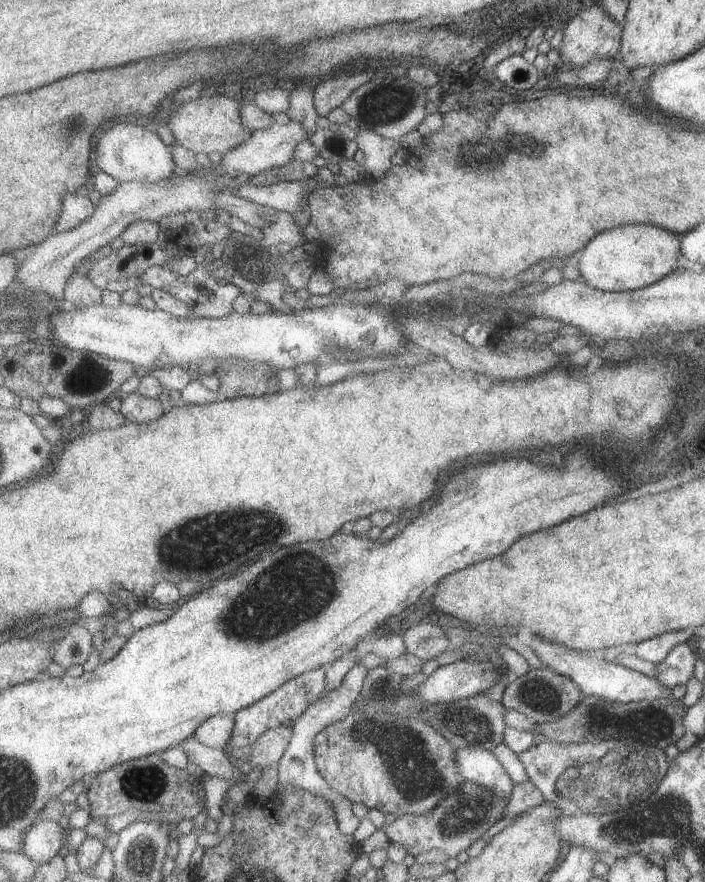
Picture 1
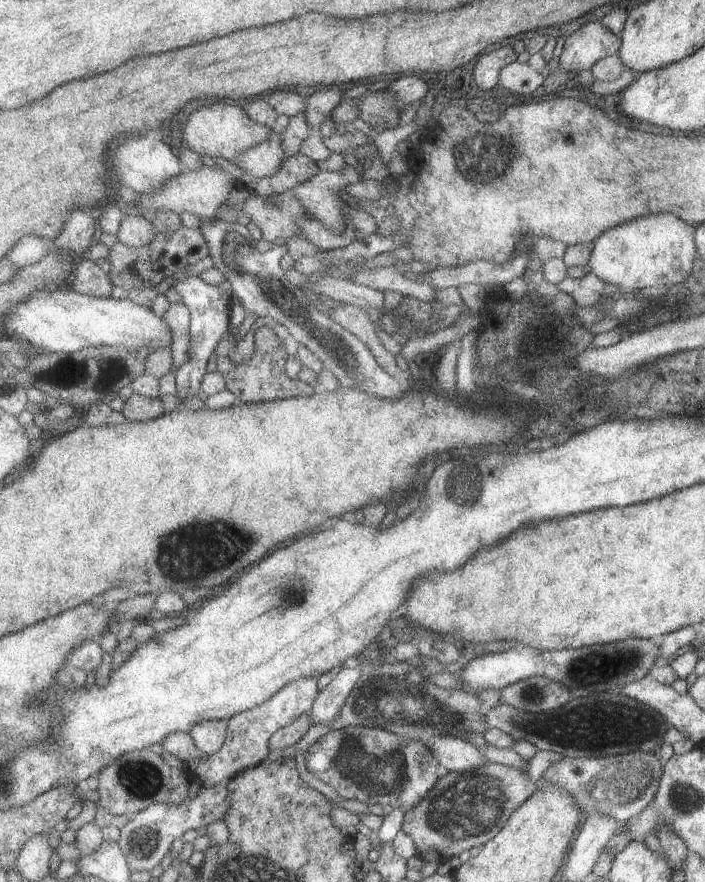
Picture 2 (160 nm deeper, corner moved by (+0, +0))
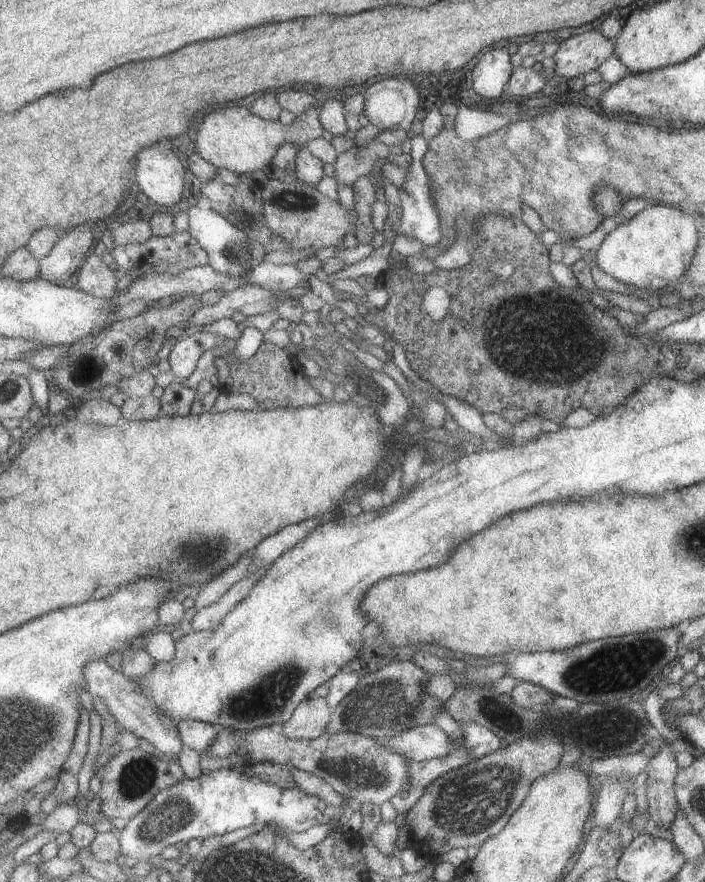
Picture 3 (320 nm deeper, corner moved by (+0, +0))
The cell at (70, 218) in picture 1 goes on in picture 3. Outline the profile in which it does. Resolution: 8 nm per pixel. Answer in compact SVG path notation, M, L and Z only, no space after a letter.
M89 224L65 234L56 247L40 260L42 276L46 281L67 282L83 266L93 246L93 232Z

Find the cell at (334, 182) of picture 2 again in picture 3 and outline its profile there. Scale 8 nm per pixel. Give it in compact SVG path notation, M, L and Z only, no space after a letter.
M377 137L364 146L352 146L339 154L338 161L333 165L336 176L334 180L352 186L357 178L369 176L387 162L389 154L392 154L390 145Z

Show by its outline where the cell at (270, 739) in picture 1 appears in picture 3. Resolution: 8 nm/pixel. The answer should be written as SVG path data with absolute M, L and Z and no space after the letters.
M312 695L303 700L294 711L294 716L280 728L287 739L317 739L326 734L331 722L333 710L327 704L326 697Z

